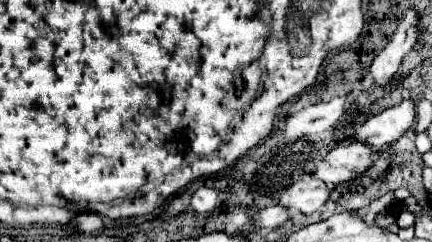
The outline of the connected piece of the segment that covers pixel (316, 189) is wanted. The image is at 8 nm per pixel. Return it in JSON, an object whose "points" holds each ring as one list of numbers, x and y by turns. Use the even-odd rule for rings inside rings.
{"points":[[307,178,305,182,291,184,281,196,279,206,287,208,289,212,301,212,301,214,313,214,317,212,325,200,329,198,329,186,321,180]]}

